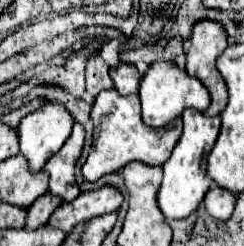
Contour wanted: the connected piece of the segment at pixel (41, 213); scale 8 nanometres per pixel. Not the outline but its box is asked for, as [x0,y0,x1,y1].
[26,194,62,230]

